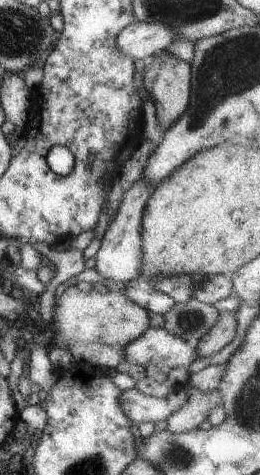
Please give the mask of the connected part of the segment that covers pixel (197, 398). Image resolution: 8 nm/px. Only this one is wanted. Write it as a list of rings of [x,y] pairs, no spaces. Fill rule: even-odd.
[[[189,383],[185,384],[185,389],[187,389],[187,403],[166,420],[167,430],[171,433],[198,430],[199,425],[207,421],[207,413],[213,407],[223,404],[217,390],[201,391]]]

